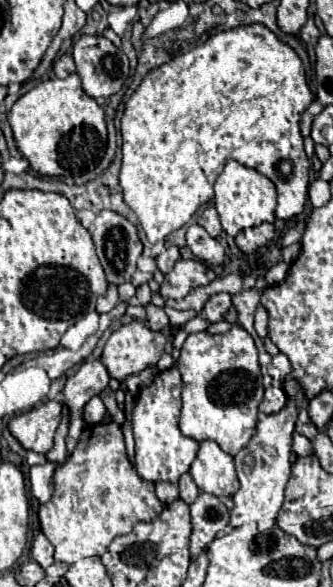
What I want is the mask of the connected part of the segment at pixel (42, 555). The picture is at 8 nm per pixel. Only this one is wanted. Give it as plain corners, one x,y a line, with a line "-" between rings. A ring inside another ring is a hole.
38,533
32,545
32,557
36,563
40,563
44,569
54,563
54,547
52,543
44,537
44,533

